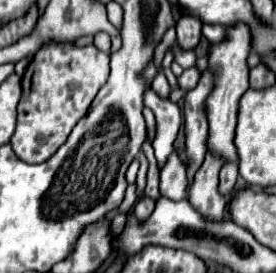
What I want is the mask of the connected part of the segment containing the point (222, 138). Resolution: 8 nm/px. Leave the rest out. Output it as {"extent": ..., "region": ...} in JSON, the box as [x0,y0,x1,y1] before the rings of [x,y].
{"extent":[207,23,251,161],"region":[[[243,23],[235,27],[227,27],[227,41],[211,45],[209,49],[209,65],[217,69],[217,85],[213,93],[207,97],[209,149],[225,157],[227,161],[237,159],[233,137],[235,137],[235,125],[237,125],[237,113],[239,113],[239,99],[249,89],[249,67],[247,67],[249,49],[251,49],[251,35],[249,35],[249,27]]]}

